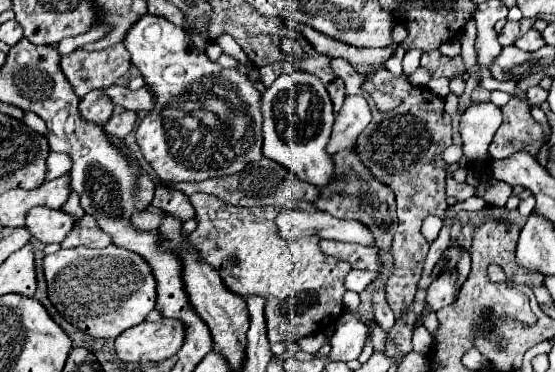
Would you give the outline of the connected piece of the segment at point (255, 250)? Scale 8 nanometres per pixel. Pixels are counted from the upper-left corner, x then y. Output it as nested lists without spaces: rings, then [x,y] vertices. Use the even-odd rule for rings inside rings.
[[[205,193],[189,195],[189,201],[197,215],[197,229],[185,239],[185,247],[197,249],[203,263],[209,263],[219,275],[229,291],[235,295],[261,295],[265,299],[265,323],[267,323],[267,339],[269,343],[287,341],[295,343],[301,337],[311,333],[319,333],[327,329],[341,313],[343,313],[343,279],[351,271],[349,263],[341,263],[329,255],[323,255],[319,249],[319,237],[303,237],[297,241],[285,241],[277,235],[277,227],[273,219],[281,211],[281,207],[233,207],[223,203],[221,199]]]

